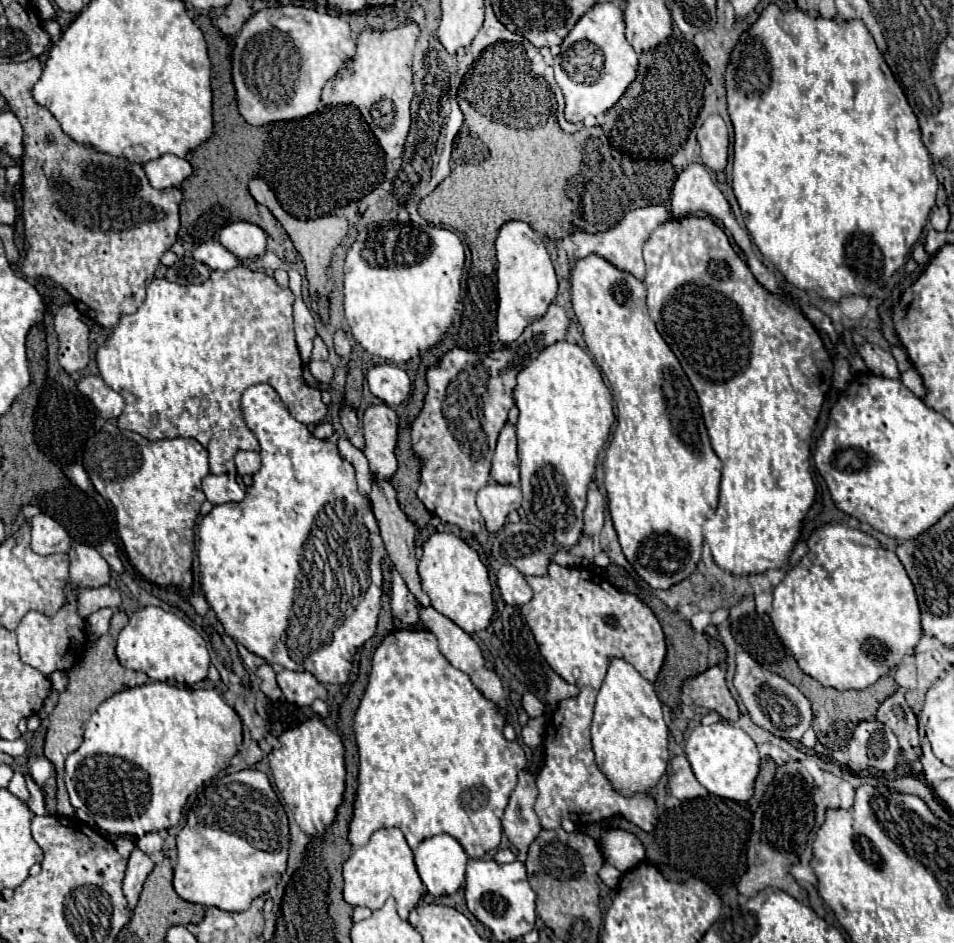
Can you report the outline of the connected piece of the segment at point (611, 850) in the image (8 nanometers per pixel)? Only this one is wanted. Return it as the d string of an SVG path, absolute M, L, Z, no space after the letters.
M621 829L607 831L607 835L603 837L603 853L607 863L617 867L621 873L645 859L645 849L641 841L633 833Z

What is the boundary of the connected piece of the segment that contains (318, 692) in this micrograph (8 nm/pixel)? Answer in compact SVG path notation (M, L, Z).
M279 671L277 683L289 703L309 707L315 699L327 699L327 689L309 671Z

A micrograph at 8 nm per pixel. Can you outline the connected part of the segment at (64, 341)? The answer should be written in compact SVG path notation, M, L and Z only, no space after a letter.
M63 305L55 315L55 331L59 335L59 361L67 373L83 371L89 361L89 329L81 321L77 307Z

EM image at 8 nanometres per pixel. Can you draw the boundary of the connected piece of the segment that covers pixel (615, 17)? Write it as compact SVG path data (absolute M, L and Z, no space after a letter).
M597 3L587 11L565 37L559 57L555 63L555 79L563 89L567 101L565 117L571 123L609 111L633 83L639 67L637 55L625 39L623 11L613 3Z

